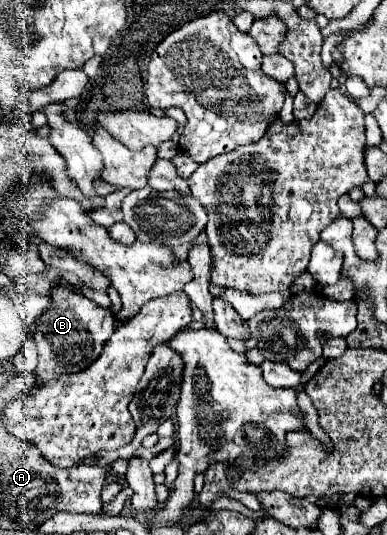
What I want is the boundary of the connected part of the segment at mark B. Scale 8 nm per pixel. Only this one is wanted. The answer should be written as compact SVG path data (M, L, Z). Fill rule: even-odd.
M58 285L50 293L50 307L36 323L34 341L38 347L38 381L50 381L62 373L78 373L98 359L104 343L116 331L116 315L110 309L86 299L78 289Z

